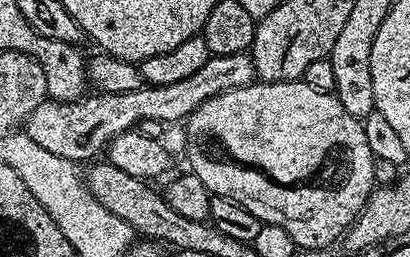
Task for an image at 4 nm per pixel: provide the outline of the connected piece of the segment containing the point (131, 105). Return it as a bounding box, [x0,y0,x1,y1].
[25,53,256,161]

